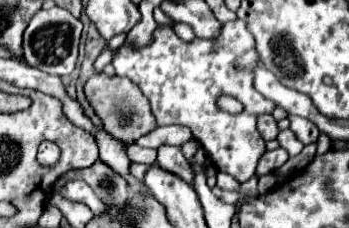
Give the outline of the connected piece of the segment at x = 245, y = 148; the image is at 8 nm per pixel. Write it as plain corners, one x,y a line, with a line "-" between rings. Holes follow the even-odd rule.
240,19
224,23
216,39
196,37
190,43
182,41
172,27
158,27
154,31
152,45
144,49
130,49
122,45
112,65
120,77
128,77
142,89
150,101
152,115
156,117
158,125
190,127
194,139
208,153
212,165
218,171
232,175
240,183
254,175
256,165
266,151
256,121
258,115
272,113
276,103
254,89
254,71
260,67
260,55
246,23
-
222,93
230,93
242,101
244,111
238,115
220,111
216,107
216,99

